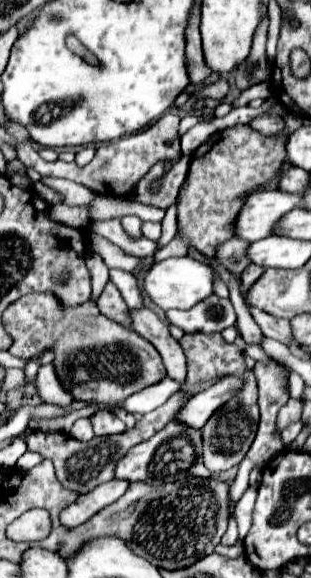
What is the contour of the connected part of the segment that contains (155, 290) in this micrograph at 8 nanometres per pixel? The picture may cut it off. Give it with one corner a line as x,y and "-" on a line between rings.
171,257
165,261
153,263
143,281
143,291
149,299
163,311
169,309
191,309
197,301
203,301
213,293
213,273
203,263
191,257

